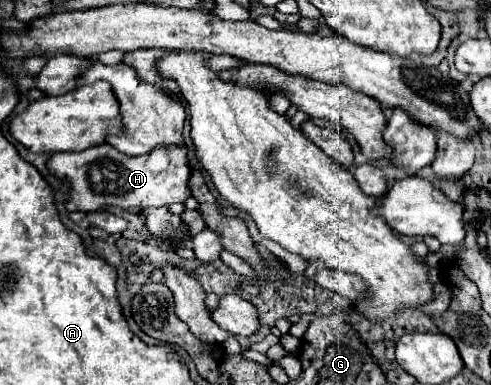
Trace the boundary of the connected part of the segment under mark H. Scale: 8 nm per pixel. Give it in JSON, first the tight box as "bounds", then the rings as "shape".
{"bounds":[47,142,189,212],"shape":[[[107,142],[93,146],[83,152],[57,152],[51,154],[47,160],[47,168],[55,178],[67,180],[69,184],[69,200],[65,202],[67,212],[97,212],[105,210],[107,206],[119,206],[123,210],[143,210],[143,208],[159,208],[159,206],[169,206],[173,202],[183,202],[189,198],[189,162],[185,154],[185,146],[157,146],[149,154],[141,156],[125,156]]]}

